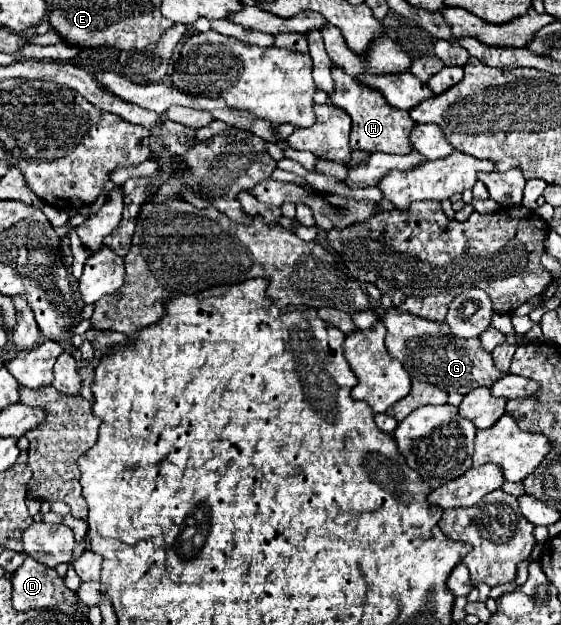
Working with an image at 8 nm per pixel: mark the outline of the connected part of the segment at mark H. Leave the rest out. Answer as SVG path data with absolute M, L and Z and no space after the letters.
M332 64L332 78L334 78L334 92L330 94L330 102L346 110L352 118L352 134L350 134L350 148L352 150L364 150L364 152L386 152L386 154L410 154L410 130L414 126L414 120L406 110L390 108L390 104L384 100L384 96L356 80L354 76L348 76L342 68Z

